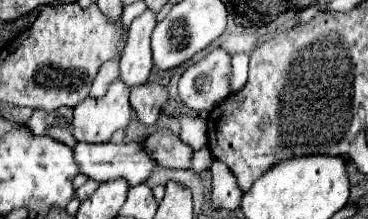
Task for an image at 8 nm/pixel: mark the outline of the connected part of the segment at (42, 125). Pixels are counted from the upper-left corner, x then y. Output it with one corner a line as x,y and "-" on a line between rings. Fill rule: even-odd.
61,107
53,113
35,111
27,119
27,127
35,135
45,135
45,137
51,137
55,141
61,141
61,143
73,147
77,141
71,135
71,115
73,115
73,109
69,109
69,107

